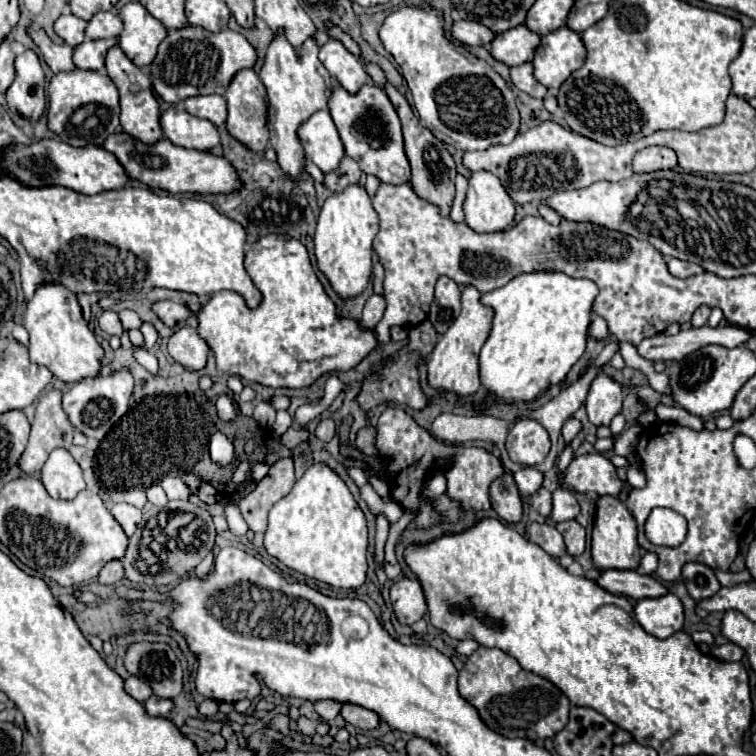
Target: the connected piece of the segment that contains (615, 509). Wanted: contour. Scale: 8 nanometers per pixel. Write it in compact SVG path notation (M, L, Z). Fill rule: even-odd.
M601 496L597 500L597 514L591 534L591 554L599 570L637 570L641 560L641 548L637 544L637 524L627 506L615 496Z

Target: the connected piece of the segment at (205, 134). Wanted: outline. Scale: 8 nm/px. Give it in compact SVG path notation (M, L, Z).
M171 106L161 114L163 134L177 146L211 150L219 144L219 130L213 122L189 114L181 106Z

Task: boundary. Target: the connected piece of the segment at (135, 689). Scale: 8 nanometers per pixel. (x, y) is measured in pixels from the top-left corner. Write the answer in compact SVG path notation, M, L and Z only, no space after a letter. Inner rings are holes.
M129 676L129 678L125 680L125 690L127 690L127 694L131 694L131 696L133 696L135 700L139 700L139 702L145 702L145 700L153 694L151 686L149 686L145 680L137 678L137 676Z

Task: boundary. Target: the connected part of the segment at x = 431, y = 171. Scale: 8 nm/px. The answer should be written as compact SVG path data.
M365 62L363 66L365 66L367 74L371 76L371 80L373 80L379 88L383 88L383 92L389 96L389 100L393 102L393 106L395 106L395 110L397 110L397 114L399 114L399 120L401 120L401 124L403 124L405 154L407 154L409 164L411 164L411 186L413 186L413 190L415 190L421 198L429 200L431 204L437 204L437 206L441 208L443 216L449 216L449 208L451 208L451 202L453 202L453 196L455 196L455 176L457 176L453 156L447 152L445 144L443 144L439 138L435 138L435 136L431 134L431 130L427 130L423 124L419 124L419 118L413 114L409 102L407 102L405 96L387 80L385 72L383 72L377 64L373 64L373 62Z

